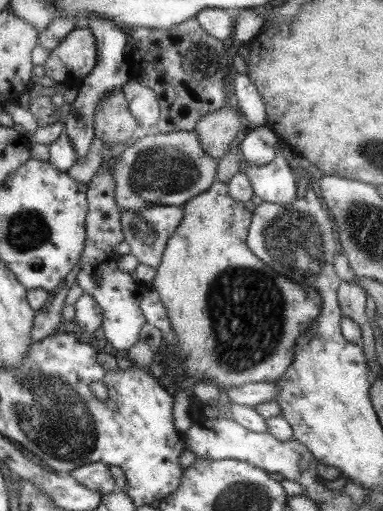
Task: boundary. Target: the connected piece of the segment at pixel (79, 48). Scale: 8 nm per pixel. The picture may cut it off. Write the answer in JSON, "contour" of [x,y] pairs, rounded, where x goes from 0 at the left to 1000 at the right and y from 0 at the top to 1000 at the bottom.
{"contour":[[[222,51],[196,53],[133,100],[110,127],[144,162],[214,155],[251,125],[251,76]]]}

